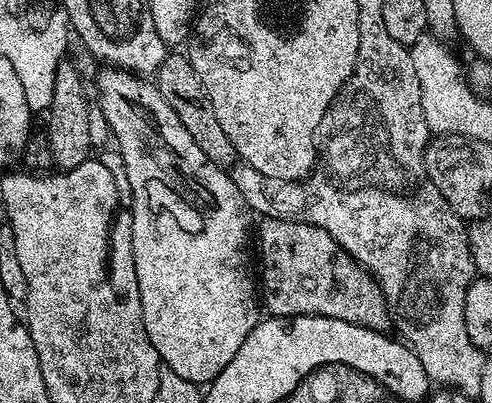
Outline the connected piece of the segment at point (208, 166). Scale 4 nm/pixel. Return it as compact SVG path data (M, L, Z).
M107 67L102 70L104 73L99 77L99 109L103 112L103 117L107 120L107 125L111 128L111 133L115 136L115 141L119 144L119 157L123 160L123 173L127 176L127 185L131 188L131 238L133 239L133 263L137 271L137 287L141 295L141 315L145 323L145 335L149 335L149 343L157 351L160 362L166 368L173 370L181 379L189 379L189 383L203 387L215 380L222 369L227 366L229 359L241 351L241 343L253 331L253 327L261 320L261 301L257 296L257 273L251 270L251 257L247 254L247 217L249 210L241 191L237 191L235 180L226 168L220 167L197 147L193 135L185 131L181 119L165 103L161 91L150 80L142 76L128 73L114 67Z

